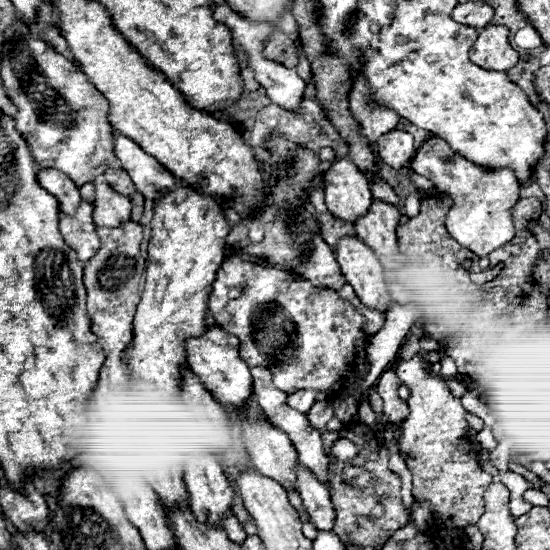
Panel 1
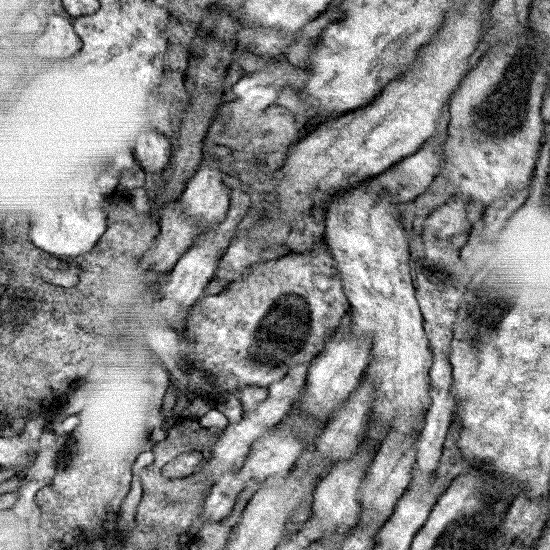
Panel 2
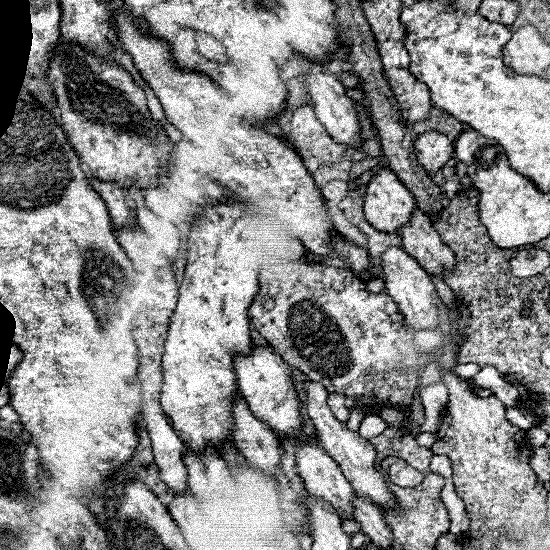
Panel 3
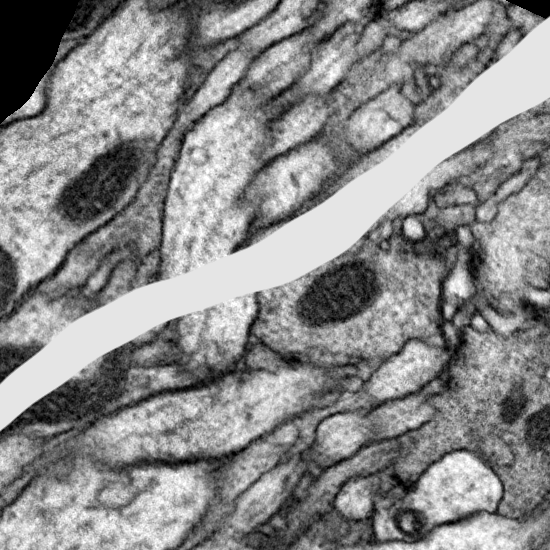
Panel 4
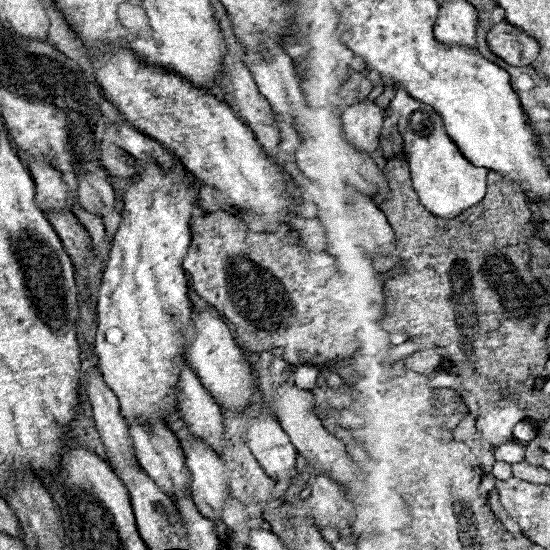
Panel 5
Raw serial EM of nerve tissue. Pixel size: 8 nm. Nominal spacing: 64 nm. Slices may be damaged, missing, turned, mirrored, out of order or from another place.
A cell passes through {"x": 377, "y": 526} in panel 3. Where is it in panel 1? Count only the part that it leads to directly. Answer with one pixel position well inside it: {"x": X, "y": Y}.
{"x": 314, "y": 496}

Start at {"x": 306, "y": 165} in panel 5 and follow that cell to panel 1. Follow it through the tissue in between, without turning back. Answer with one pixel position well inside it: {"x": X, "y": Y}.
{"x": 346, "y": 190}

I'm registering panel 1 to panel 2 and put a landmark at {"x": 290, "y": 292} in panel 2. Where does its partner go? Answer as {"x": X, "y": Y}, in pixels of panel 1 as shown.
{"x": 268, "y": 300}

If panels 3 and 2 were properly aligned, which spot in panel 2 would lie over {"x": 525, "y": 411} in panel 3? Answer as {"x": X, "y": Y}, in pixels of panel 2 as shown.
{"x": 60, "y": 418}

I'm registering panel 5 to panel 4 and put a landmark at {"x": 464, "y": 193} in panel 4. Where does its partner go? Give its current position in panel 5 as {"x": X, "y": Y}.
{"x": 345, "y": 422}

